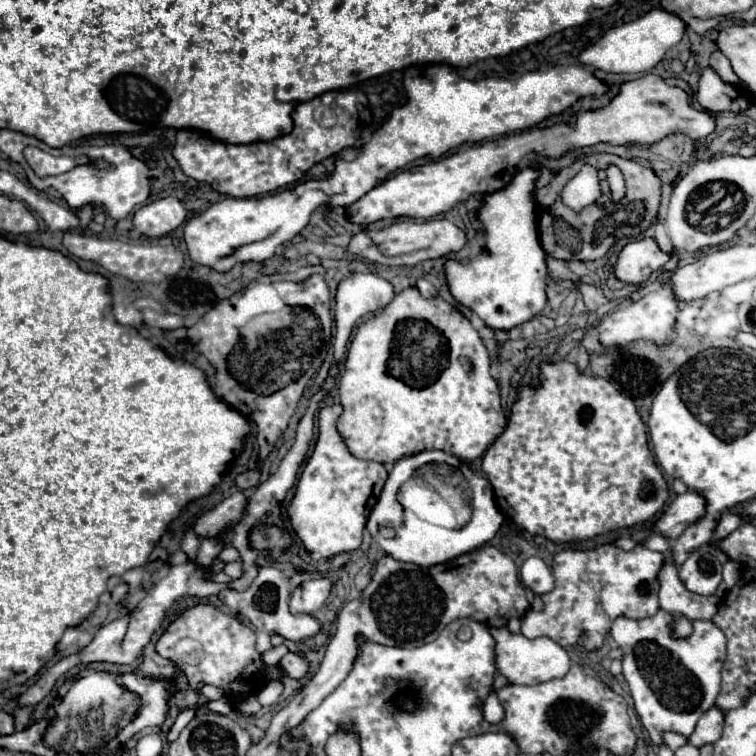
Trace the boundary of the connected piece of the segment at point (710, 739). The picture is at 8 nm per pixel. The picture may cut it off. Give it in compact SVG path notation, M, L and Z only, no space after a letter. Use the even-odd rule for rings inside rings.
M713 708L713 710L707 710L701 720L697 722L697 728L695 732L687 738L689 744L701 748L703 744L713 744L715 740L721 738L721 732L723 732L723 712Z

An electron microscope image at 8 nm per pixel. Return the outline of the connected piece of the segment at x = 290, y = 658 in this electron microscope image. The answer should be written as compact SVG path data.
M287 654L283 658L283 672L289 676L289 678L301 678L307 674L307 668L309 668L309 662L299 656L299 654Z

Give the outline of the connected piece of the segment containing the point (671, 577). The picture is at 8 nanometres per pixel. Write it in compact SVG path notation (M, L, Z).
M667 558L665 566L659 574L659 604L667 612L683 614L691 620L711 620L717 612L717 606L713 606L711 596L699 596L685 588L685 584L677 576L677 566L671 558Z

